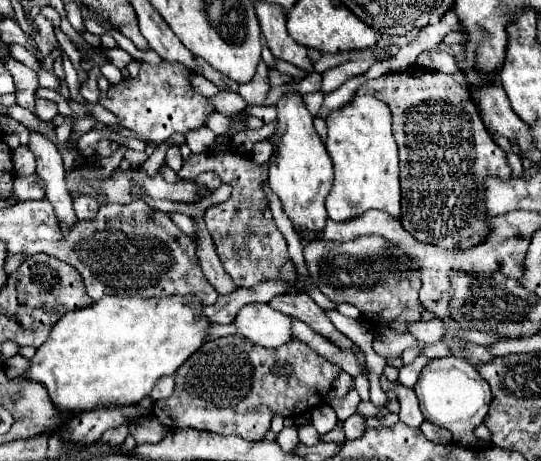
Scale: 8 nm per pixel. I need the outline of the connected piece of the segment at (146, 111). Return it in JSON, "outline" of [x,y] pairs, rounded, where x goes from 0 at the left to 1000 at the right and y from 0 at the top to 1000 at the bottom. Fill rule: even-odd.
{"outline":[[[261,137],[253,167],[227,167],[224,180],[205,184],[198,202],[183,206],[183,223],[205,241],[224,275],[246,284],[257,306],[264,310],[301,310],[320,289],[349,289],[372,280],[386,245],[394,245],[386,215],[372,210],[357,197],[346,150],[331,150],[331,141],[275,141]]]}

